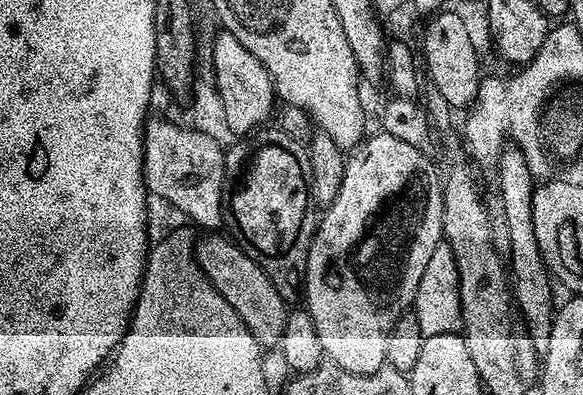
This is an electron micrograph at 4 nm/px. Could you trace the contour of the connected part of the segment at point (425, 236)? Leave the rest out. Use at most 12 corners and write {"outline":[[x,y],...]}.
{"outline":[[383,131],[347,154],[302,297],[324,356],[386,364],[444,241],[441,174]]}

